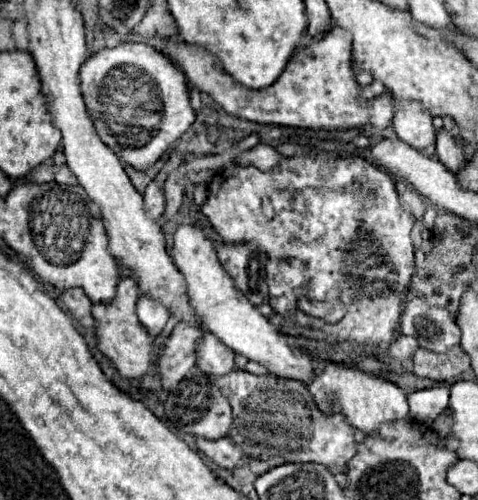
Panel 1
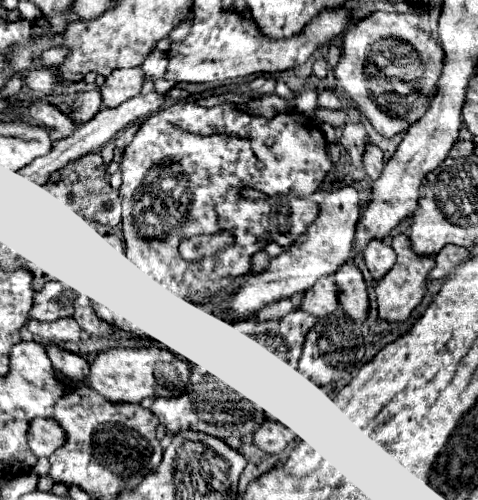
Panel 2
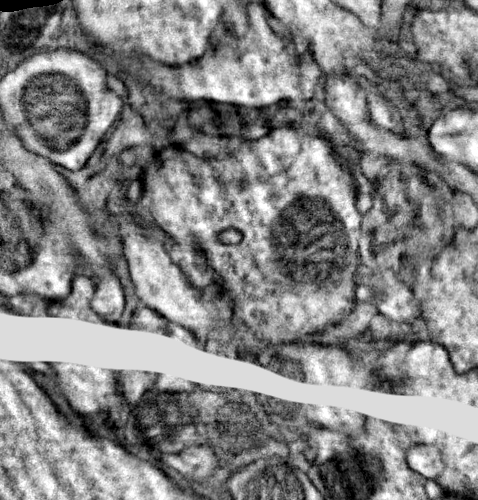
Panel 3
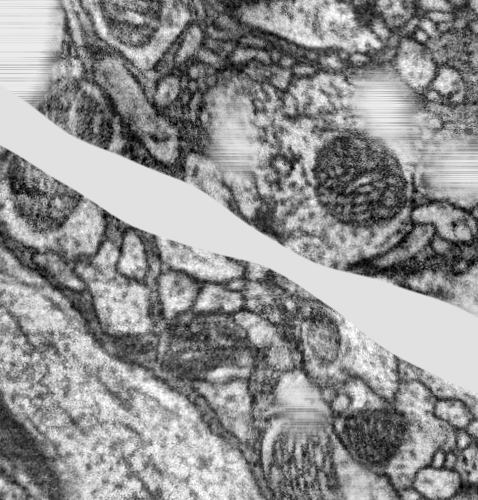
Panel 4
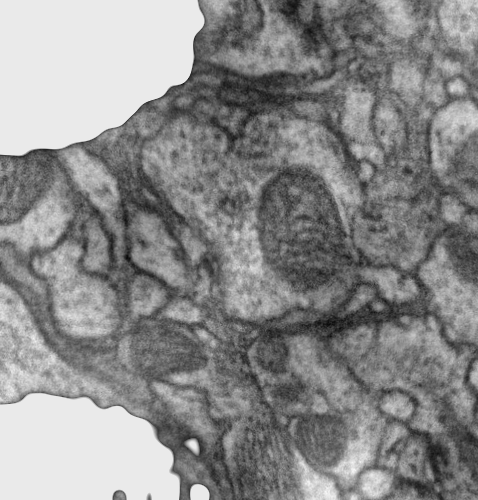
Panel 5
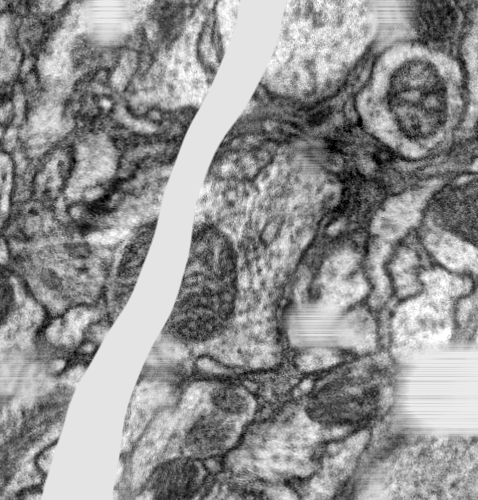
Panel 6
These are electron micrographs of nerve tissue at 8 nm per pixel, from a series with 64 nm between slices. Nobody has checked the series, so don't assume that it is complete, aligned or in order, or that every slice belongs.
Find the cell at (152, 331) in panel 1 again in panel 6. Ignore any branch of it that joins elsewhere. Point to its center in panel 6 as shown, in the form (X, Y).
(404, 265)

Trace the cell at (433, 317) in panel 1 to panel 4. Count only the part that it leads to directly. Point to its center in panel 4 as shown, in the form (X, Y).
(455, 224)

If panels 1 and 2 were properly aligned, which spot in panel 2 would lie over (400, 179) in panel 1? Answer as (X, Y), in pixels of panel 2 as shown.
(136, 123)

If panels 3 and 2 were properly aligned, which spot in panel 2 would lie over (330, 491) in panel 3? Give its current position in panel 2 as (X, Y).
(146, 465)

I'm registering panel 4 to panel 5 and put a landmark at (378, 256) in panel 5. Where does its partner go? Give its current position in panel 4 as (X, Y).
(440, 198)

